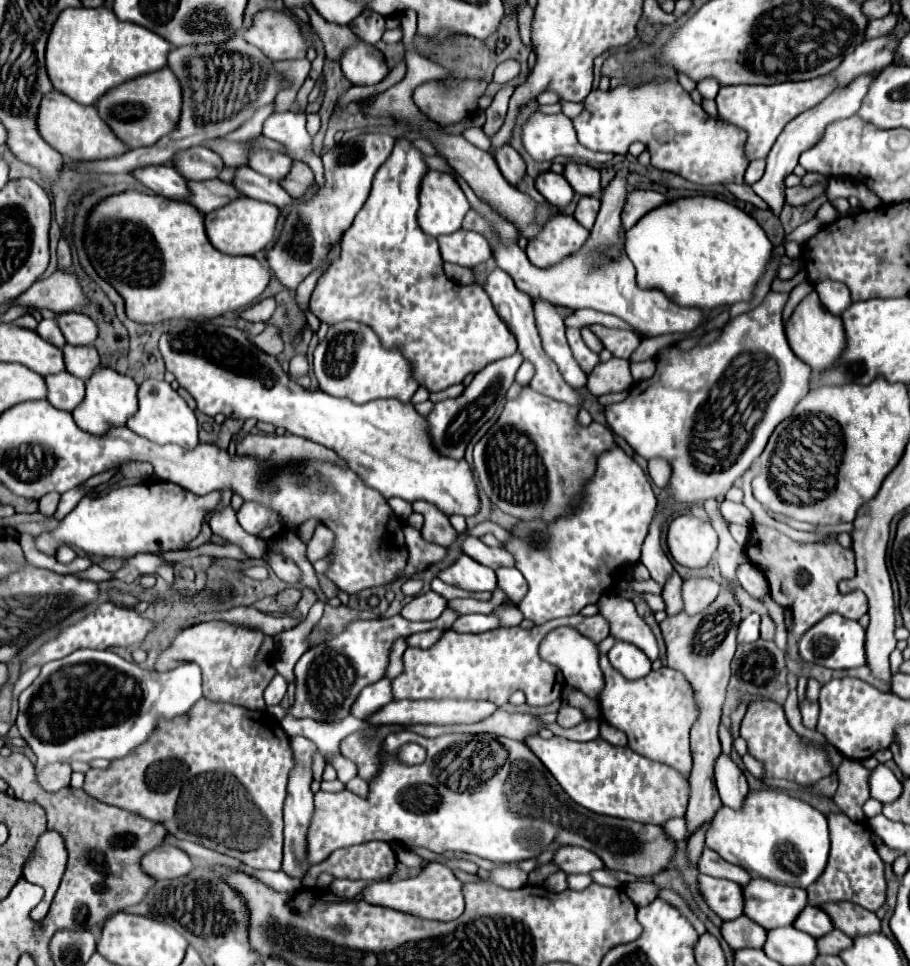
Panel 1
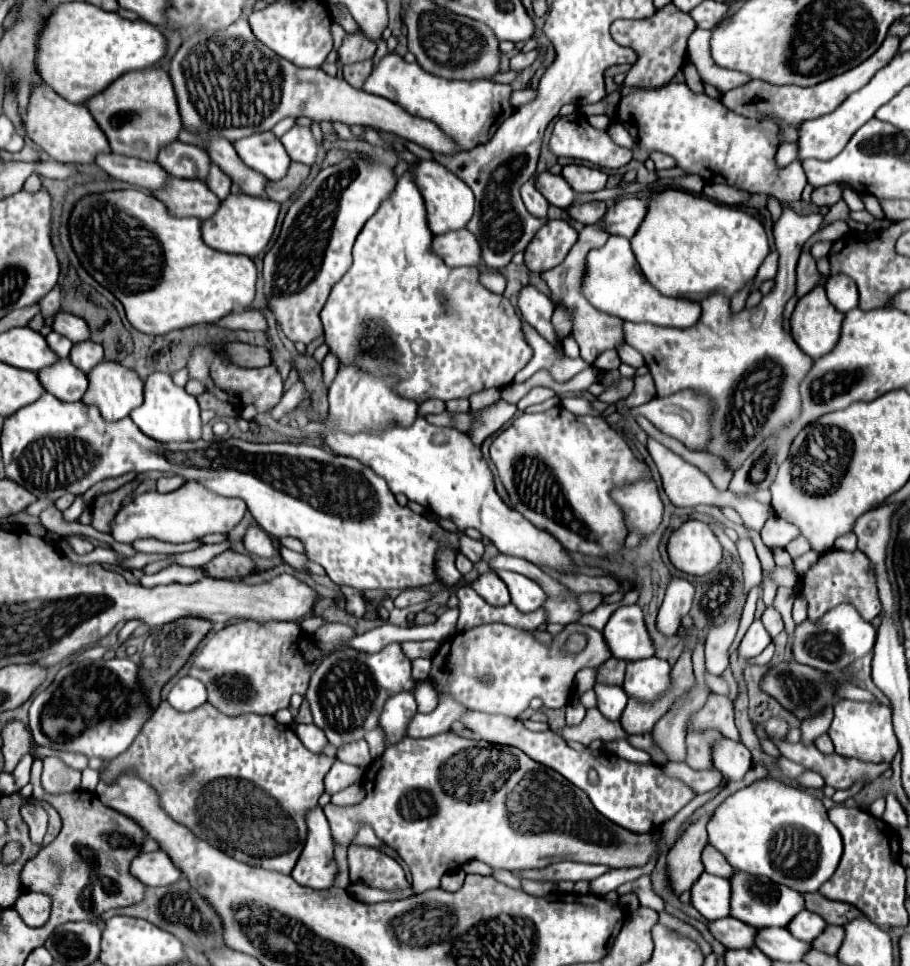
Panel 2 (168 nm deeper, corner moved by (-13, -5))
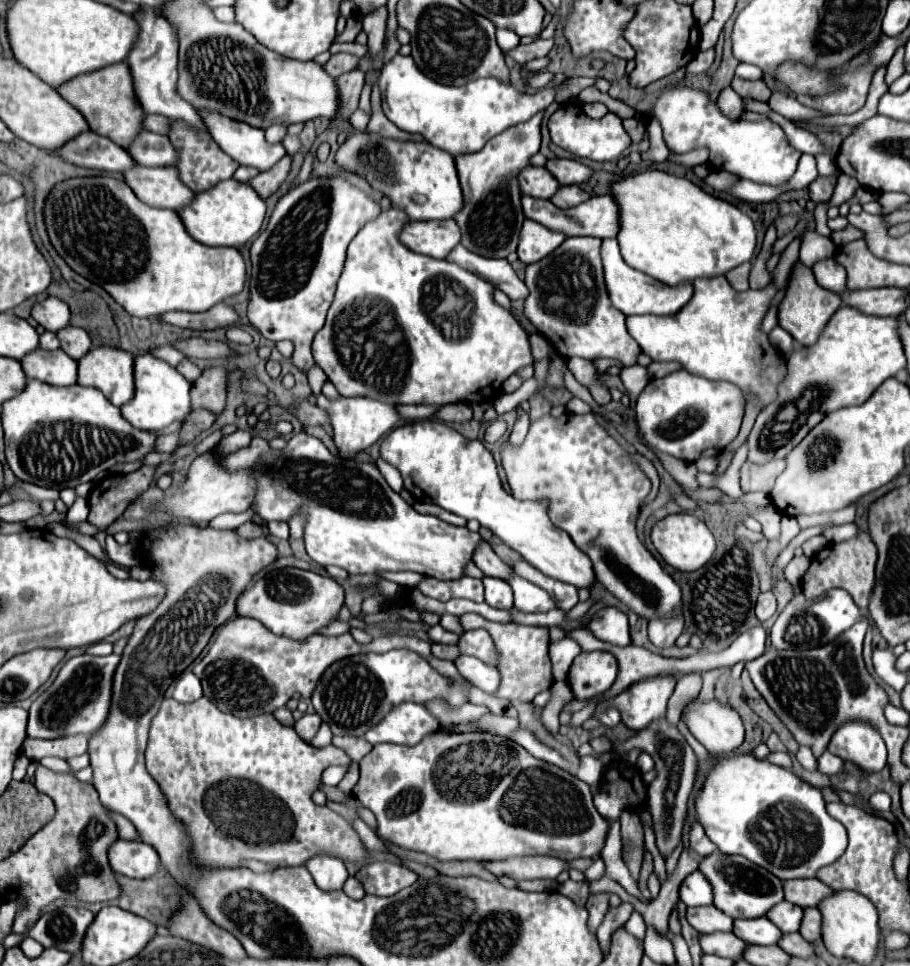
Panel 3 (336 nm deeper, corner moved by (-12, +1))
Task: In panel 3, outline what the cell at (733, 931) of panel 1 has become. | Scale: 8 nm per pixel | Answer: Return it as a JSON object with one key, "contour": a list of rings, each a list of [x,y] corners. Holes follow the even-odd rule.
{"contour":[[[696,906],[686,910],[686,920],[688,924],[698,930],[698,932],[716,932],[716,930],[732,930],[732,918],[724,912],[720,912],[714,906]]]}

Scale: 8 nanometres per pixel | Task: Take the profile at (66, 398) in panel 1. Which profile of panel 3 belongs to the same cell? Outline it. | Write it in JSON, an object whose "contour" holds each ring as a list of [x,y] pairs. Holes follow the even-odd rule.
{"contour":[[[36,348],[34,352],[28,352],[22,360],[22,370],[26,378],[36,378],[54,386],[70,386],[76,384],[76,370],[78,362],[72,360],[62,350],[42,350]]]}

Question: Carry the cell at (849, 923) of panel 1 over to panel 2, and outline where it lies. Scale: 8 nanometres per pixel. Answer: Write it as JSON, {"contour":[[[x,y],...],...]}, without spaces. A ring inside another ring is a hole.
{"contour":[[[819,892],[805,894],[805,906],[807,906],[807,910],[821,914],[829,924],[837,924],[837,926],[845,926],[847,922],[863,916],[855,906],[821,898]]]}

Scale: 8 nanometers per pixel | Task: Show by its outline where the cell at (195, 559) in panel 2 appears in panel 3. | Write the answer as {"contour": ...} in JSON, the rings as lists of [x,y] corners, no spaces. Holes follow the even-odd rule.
{"contour":[[[246,522],[238,528],[238,534],[244,536],[244,538],[256,538],[256,536],[262,536],[264,532],[262,532],[262,526],[258,526],[254,522]]]}

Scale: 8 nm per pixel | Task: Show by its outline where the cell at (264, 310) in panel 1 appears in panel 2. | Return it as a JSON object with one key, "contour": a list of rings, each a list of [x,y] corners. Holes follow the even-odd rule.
{"contour":[[[243,310],[239,314],[229,314],[229,318],[221,318],[217,326],[229,330],[267,330],[267,318],[259,310]]]}

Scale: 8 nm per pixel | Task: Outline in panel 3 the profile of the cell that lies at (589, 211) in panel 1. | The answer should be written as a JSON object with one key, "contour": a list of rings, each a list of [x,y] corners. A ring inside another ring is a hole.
{"contour":[[[570,184],[570,186],[560,186],[558,192],[550,198],[550,202],[558,208],[572,208],[572,206],[576,206],[588,198],[590,198],[590,194],[580,190],[576,184]]]}

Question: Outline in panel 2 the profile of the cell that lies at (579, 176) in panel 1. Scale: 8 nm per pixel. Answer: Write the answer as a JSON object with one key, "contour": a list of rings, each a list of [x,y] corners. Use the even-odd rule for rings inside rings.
{"contour":[[[565,166],[561,176],[571,182],[575,192],[597,192],[607,184],[607,174],[589,166]]]}

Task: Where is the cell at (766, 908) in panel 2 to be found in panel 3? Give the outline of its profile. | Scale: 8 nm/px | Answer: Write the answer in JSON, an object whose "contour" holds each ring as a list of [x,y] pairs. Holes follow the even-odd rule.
{"contour":[[[716,850],[698,862],[698,870],[712,886],[712,896],[714,896],[712,904],[730,918],[760,918],[774,904],[784,900],[782,882],[776,876],[772,876],[768,870],[746,860],[744,856],[728,856]]]}

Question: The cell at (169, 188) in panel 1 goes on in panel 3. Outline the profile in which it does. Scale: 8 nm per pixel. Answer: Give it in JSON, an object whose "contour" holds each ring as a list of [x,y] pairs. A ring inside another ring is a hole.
{"contour":[[[86,130],[80,136],[74,136],[56,152],[50,152],[50,154],[74,166],[102,170],[102,172],[124,172],[136,164],[124,148],[120,148],[112,140],[92,130]]]}

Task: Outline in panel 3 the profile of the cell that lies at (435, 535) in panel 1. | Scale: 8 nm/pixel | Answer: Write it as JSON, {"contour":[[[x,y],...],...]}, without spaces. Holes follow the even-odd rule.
{"contour":[[[482,542],[480,548],[476,550],[476,554],[474,554],[474,564],[476,564],[486,576],[500,578],[500,580],[506,580],[506,582],[508,582],[508,580],[512,578],[512,574],[514,574],[514,570],[512,570],[508,564],[504,564],[504,562],[494,554],[494,550],[490,548],[488,542]]]}

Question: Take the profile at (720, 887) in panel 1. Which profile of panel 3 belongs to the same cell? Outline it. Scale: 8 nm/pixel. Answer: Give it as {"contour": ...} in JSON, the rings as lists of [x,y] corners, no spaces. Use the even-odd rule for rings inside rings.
{"contour":[[[692,872],[682,884],[680,884],[680,900],[686,906],[706,906],[712,904],[712,886],[700,872]]]}

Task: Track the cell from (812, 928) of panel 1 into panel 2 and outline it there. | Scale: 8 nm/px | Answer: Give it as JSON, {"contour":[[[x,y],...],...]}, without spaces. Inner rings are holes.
{"contour":[[[803,910],[801,914],[797,914],[797,920],[793,920],[787,926],[787,930],[795,938],[801,938],[805,942],[813,942],[813,938],[817,938],[825,928],[827,928],[827,922],[819,914],[813,914],[809,910]]]}

